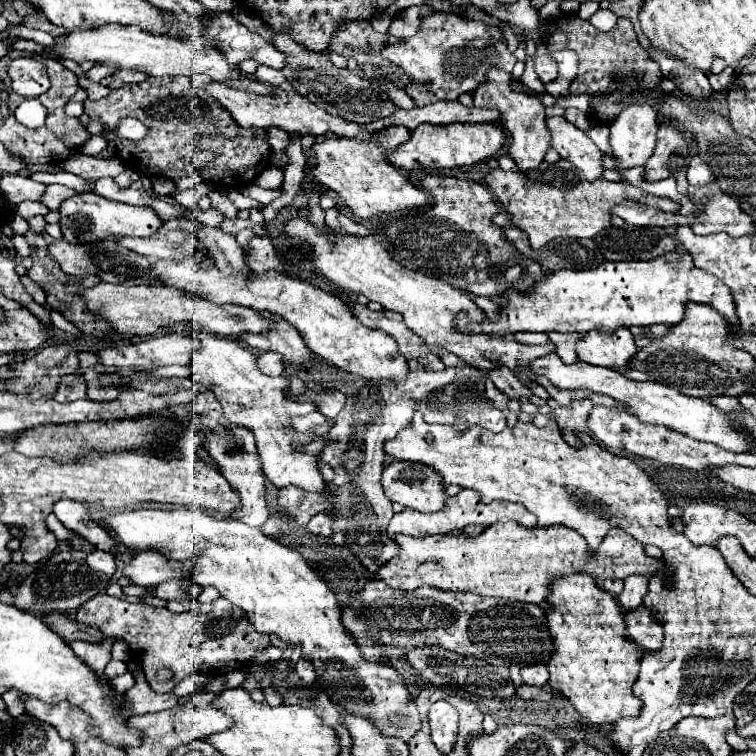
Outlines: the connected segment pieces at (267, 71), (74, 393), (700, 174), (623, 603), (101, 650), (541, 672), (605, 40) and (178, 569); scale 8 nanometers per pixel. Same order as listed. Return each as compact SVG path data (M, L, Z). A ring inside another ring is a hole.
M260 65L258 67L258 71L254 73L258 79L262 79L262 81L266 81L266 83L270 83L270 85L284 85L286 83L286 77L284 77L284 73L282 71L276 71L276 69L270 69L270 67L266 67L266 65Z
M80 375L62 377L54 399L60 401L60 403L74 401L74 399L86 399L86 381L84 381L84 377L80 377Z
M694 155L688 167L688 183L690 185L706 185L714 181L714 173L712 169L702 161L700 155Z
M630 575L624 579L624 591L618 595L618 603L624 611L632 611L642 605L648 591L648 579L644 575Z
M72 641L70 643L72 651L86 663L90 665L98 677L106 679L104 675L104 667L106 663L112 659L110 657L110 645L104 643L104 645L92 645L92 643L86 643L86 641Z
M528 665L528 667L522 667L522 679L526 685L544 687L548 683L550 675L544 665Z
M565 13L553 20L554 23L548 23L548 39L544 45L538 47L536 53L536 61L534 61L534 71L538 73L542 83L554 81L558 77L556 71L556 63L552 61L550 53L552 51L561 51L568 49L576 51L580 57L580 69L584 71L576 75L576 79L570 85L570 93L572 95L580 95L580 93L610 93L608 97L604 97L600 101L600 105L608 105L606 111L606 119L612 119L618 115L620 107L626 107L634 101L646 101L642 95L630 95L630 91L634 89L648 89L648 87L656 87L662 81L662 73L658 69L658 63L650 59L648 51L640 47L638 39L634 39L634 27L628 23L628 19L620 17L616 27L612 31L598 31L594 25L590 25L588 21L578 19L574 13ZM618 99L624 99L622 105L614 105Z
M142 551L132 561L126 563L124 575L130 577L134 585L140 585L146 589L150 585L160 585L162 581L168 581L168 579L190 577L194 561L196 559L188 559L184 563L166 561L162 559L162 555L156 555L154 551Z

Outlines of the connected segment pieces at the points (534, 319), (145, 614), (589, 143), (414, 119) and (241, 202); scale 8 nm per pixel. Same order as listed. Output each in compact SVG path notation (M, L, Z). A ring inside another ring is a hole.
M674 251L674 253L666 253L666 255L662 255L658 259L650 259L650 261L606 261L604 265L600 265L598 269L592 269L592 271L564 269L564 271L550 273L534 285L530 295L520 295L516 291L508 291L506 301L500 305L502 313L496 323L486 319L478 325L472 325L472 321L464 313L460 313L456 325L458 325L458 331L462 331L462 333L502 333L502 337L508 333L516 333L516 331L542 331L542 333L604 331L604 333L612 333L618 327L634 327L634 325L648 327L648 325L664 323L664 325L672 327L684 319L684 309L686 309L686 303L690 303L690 301L706 303L706 305L714 307L728 321L738 319L734 297L732 297L730 289L726 289L726 285L722 285L722 281L718 281L716 277L698 269L694 265L690 253Z
M100 593L76 611L76 621L96 625L104 633L104 639L114 637L128 641L146 675L148 685L156 693L172 693L174 687L192 673L208 673L210 677L220 677L230 671L240 671L270 645L268 635L258 633L242 609L232 607L222 597L214 601L208 611L172 613L166 607L148 607L142 603L132 605ZM162 667L170 667L174 671L172 681L162 683L154 677Z
M550 117L552 149L560 153L562 159L570 161L582 171L586 181L598 181L604 173L604 153L594 145L594 141L564 117Z
M444 101L444 103L432 103L432 105L424 105L424 107L416 107L412 111L406 109L398 109L396 111L396 125L404 125L414 129L420 123L430 123L430 125L450 125L450 123L482 123L482 121L494 121L498 119L498 113L490 111L490 109L476 109L476 107L462 107L458 101Z
M228 187L226 189L226 195L228 195L228 199L238 207L238 209L264 209L264 205L262 203L258 203L258 201L254 201L254 199L250 199L250 197L244 197L238 189L232 189L232 187Z

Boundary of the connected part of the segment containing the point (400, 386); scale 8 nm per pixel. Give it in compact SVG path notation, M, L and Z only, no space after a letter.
M416 367L406 381L354 379L334 383L338 385L338 391L346 395L346 407L340 411L334 427L328 433L332 447L326 447L320 457L334 467L336 477L326 493L310 493L294 485L284 487L278 495L278 507L274 515L270 515L270 519L262 525L262 533L276 539L282 533L282 525L290 525L292 529L306 527L308 521L326 507L340 507L340 513L346 515L346 549L350 549L374 575L400 551L396 541L386 533L394 511L392 503L384 497L380 483L382 463L386 457L384 443L394 439L410 423L414 405L420 407L426 423L454 425L458 431L466 431L476 425L490 431L504 431L506 417L498 409L492 409L482 395L486 385L480 381L484 381L484 377L486 373L476 367L446 367L444 371Z

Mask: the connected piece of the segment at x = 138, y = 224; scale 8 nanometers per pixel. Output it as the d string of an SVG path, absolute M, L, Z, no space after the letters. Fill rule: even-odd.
M80 193L66 199L60 205L60 227L62 237L74 245L96 243L116 237L150 237L162 227L162 219L150 207L134 207L126 203L108 201L96 193Z

